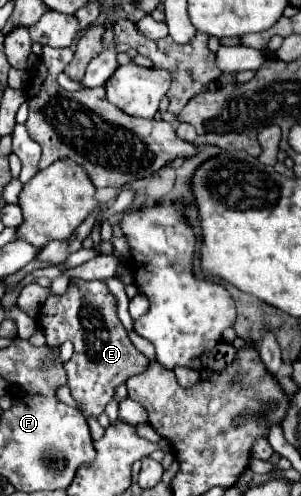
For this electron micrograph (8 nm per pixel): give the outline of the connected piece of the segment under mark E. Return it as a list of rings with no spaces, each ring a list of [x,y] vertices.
[[[71,279],[65,295],[49,295],[41,307],[39,321],[47,335],[47,345],[61,345],[67,339],[75,345],[75,353],[71,361],[65,363],[65,371],[71,397],[81,405],[87,417],[99,417],[105,411],[105,405],[113,399],[115,387],[139,371],[145,371],[149,365],[147,357],[129,341],[115,307],[115,297],[105,281],[85,279]]]

